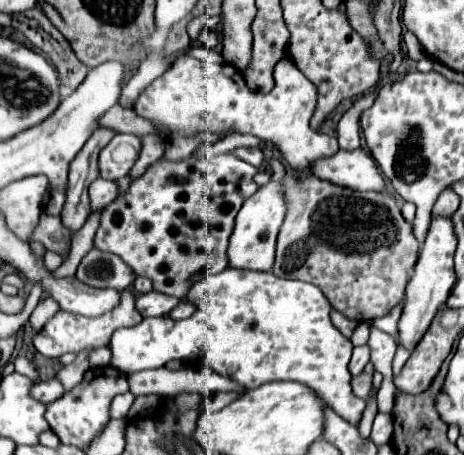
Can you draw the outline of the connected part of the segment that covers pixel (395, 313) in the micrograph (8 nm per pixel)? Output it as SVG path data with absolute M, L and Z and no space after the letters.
M397 305L397 307L391 311L391 315L385 315L385 317L381 317L381 319L373 321L373 325L375 325L375 327L379 327L379 329L383 329L385 333L391 333L391 335L395 335L395 337L397 337L397 323L399 323L399 315L401 315L401 305Z

